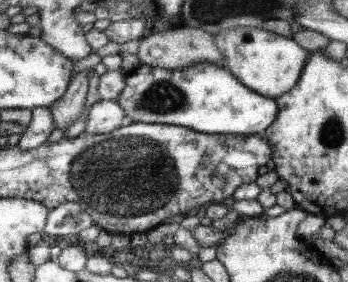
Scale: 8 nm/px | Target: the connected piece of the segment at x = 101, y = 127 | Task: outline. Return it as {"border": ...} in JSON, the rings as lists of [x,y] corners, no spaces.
{"border":[[[112,100],[100,101],[90,108],[83,132],[109,133],[115,128],[125,127],[128,123],[132,122],[118,103]]]}

